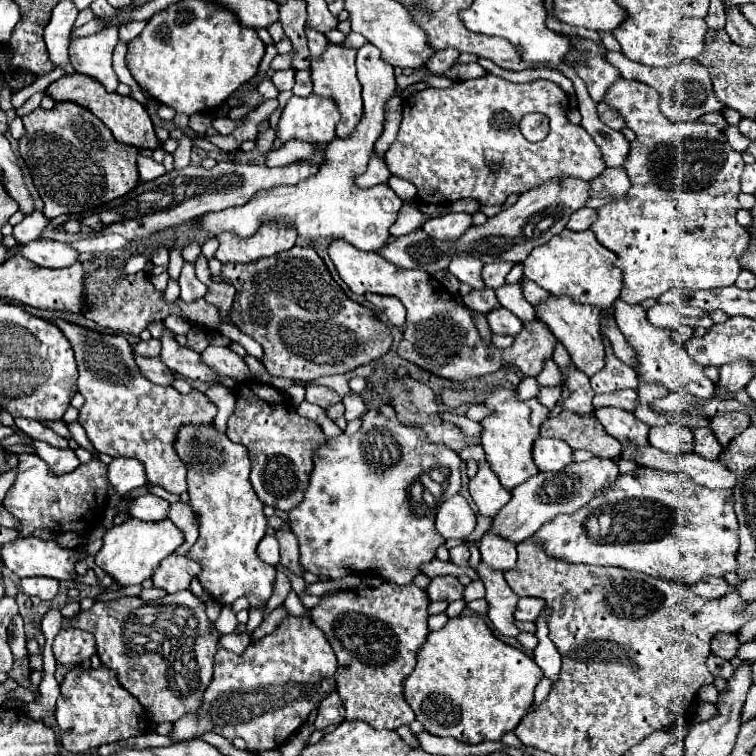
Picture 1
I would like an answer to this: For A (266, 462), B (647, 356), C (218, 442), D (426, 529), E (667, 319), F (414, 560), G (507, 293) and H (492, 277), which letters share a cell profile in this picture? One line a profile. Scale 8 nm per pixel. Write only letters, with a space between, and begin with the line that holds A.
A
B
C
D F
E
G
H

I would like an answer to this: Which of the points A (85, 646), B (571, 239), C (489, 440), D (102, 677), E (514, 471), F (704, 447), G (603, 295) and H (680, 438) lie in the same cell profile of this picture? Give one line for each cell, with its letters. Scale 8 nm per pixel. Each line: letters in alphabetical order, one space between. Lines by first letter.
A
B G
C E
D
F
H

